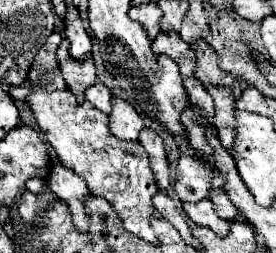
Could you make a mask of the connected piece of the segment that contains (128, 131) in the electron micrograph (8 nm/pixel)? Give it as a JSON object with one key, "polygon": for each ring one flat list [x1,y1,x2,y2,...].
{"polygon":[[111,98,111,114,109,128,121,140,137,140,139,130,145,128,143,118,135,112,135,108,121,98]]}

